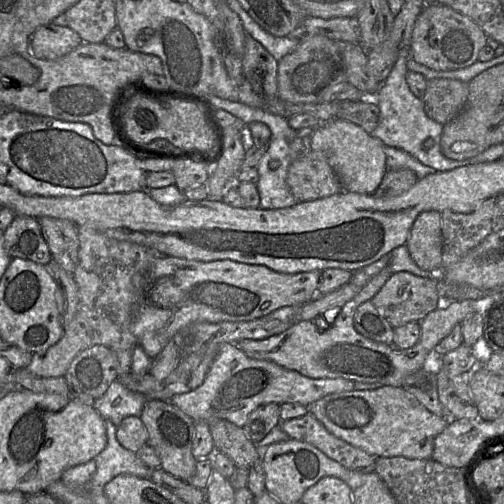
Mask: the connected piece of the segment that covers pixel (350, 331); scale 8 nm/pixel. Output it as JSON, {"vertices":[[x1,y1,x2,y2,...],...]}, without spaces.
{"vertices":[[386,266,374,275,359,293,340,308,333,323,325,330,320,330,315,320,306,320,296,322,284,332,266,339,245,339,235,344,251,359,274,362,309,378,344,378,356,382,400,386,408,374,424,366,427,355,450,334,454,326,475,311,483,309,484,302,472,299,444,301,444,304,420,321,420,338,411,348,400,349,395,345,376,342,355,330,354,314,359,305,372,300,392,274]]}

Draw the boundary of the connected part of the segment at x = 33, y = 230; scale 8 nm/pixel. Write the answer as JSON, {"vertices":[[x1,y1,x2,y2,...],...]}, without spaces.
{"vertices":[[16,216,4,231,4,249,11,259,30,260,48,265,52,260,38,219]]}

